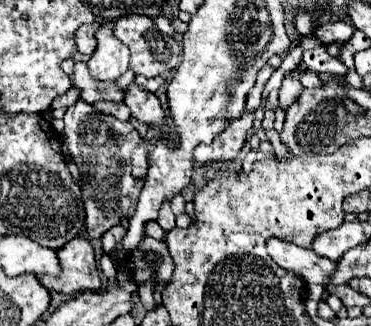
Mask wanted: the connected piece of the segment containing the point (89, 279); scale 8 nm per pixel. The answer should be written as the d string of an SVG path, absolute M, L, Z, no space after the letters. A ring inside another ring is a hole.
M77 236L71 244L65 244L57 250L57 258L61 264L59 276L39 276L45 288L63 292L69 296L77 296L79 292L101 290L101 278L97 270L97 260L93 246L87 238Z

